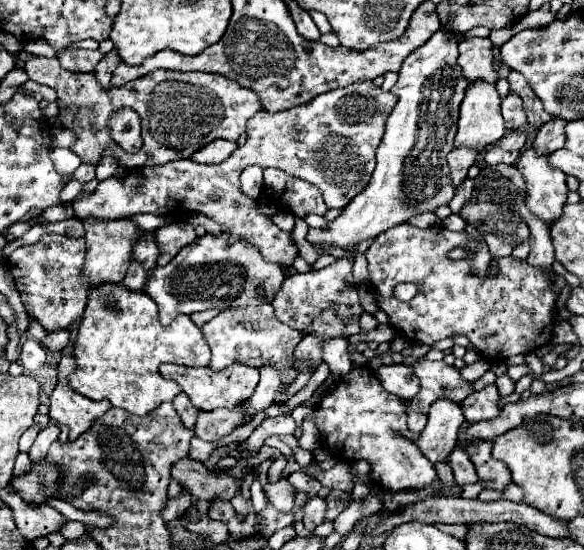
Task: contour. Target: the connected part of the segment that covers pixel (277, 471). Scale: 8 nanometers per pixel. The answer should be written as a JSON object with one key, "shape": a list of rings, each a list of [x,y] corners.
{"shape":[[[282,455],[279,458],[275,459],[269,468],[268,482],[271,484],[278,482],[279,476],[286,465],[287,459],[282,458]]]}

